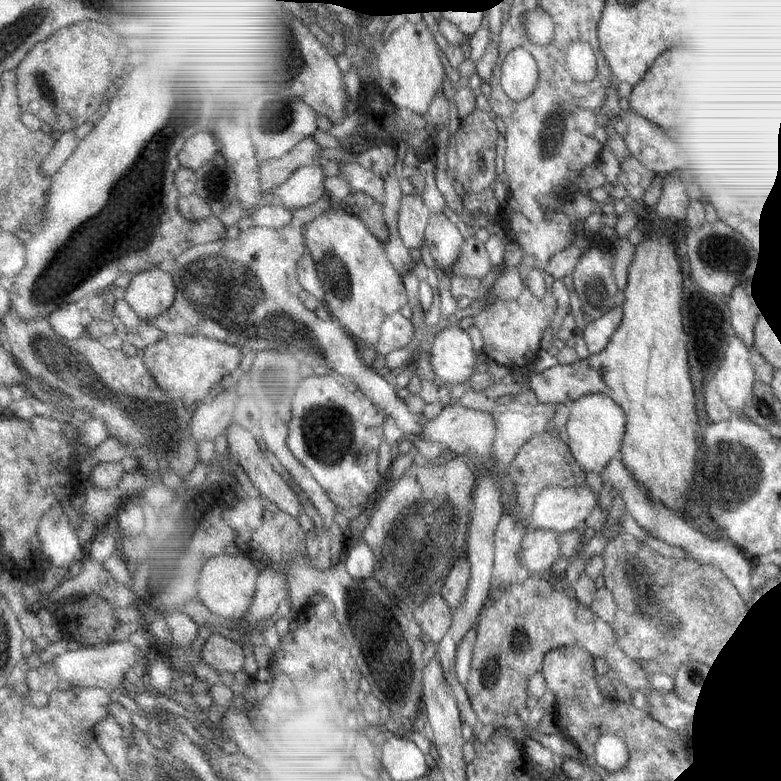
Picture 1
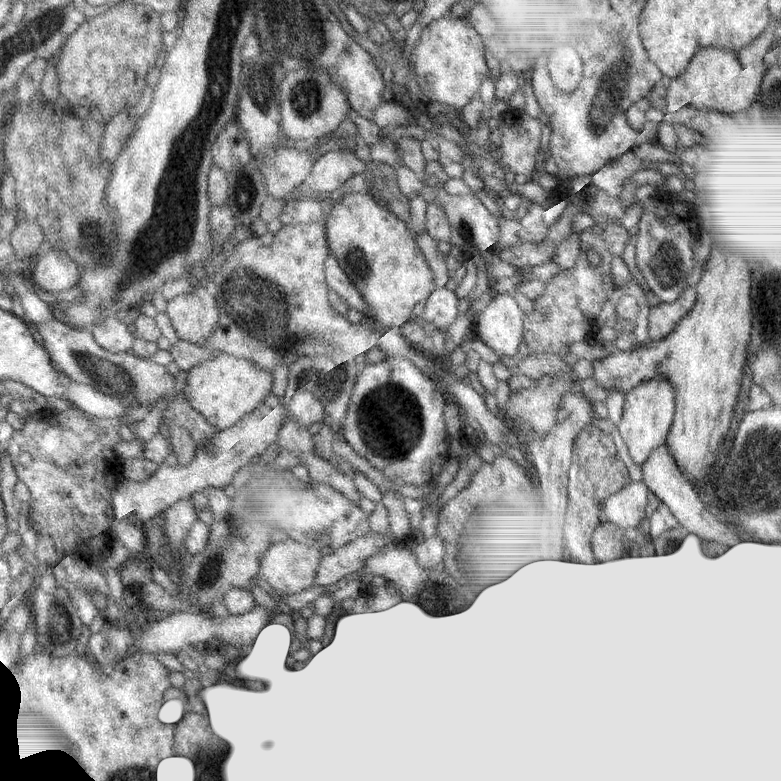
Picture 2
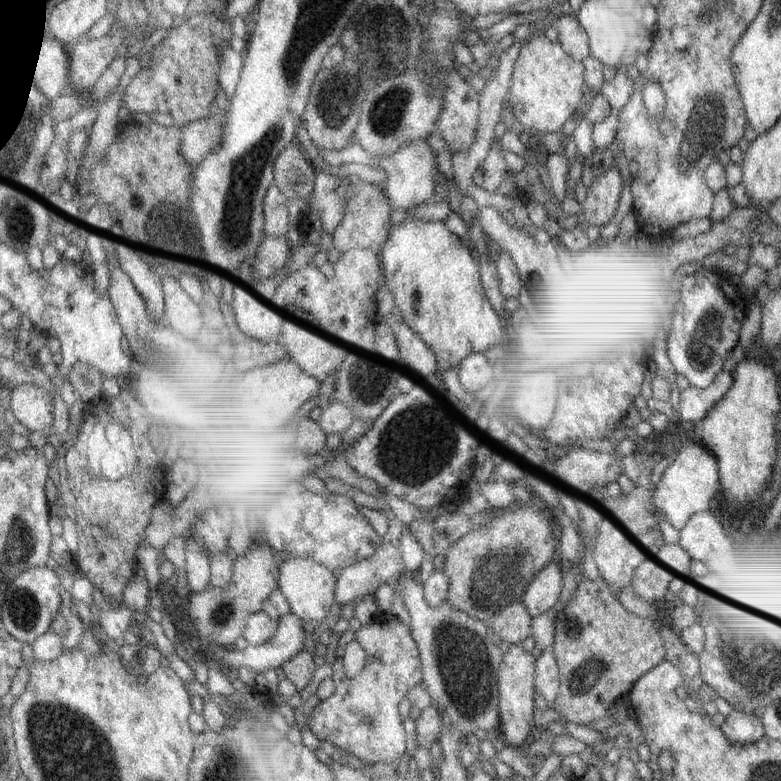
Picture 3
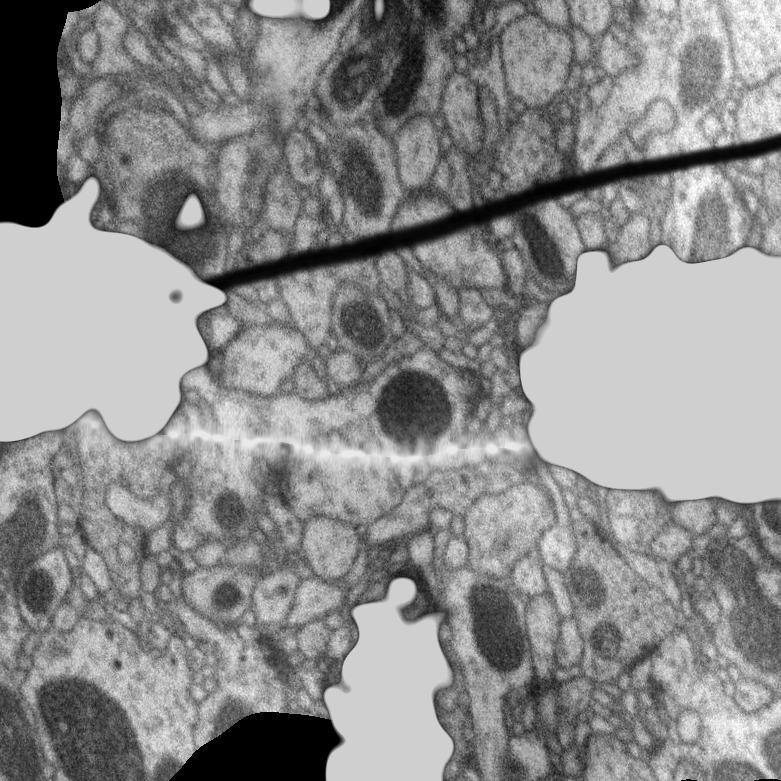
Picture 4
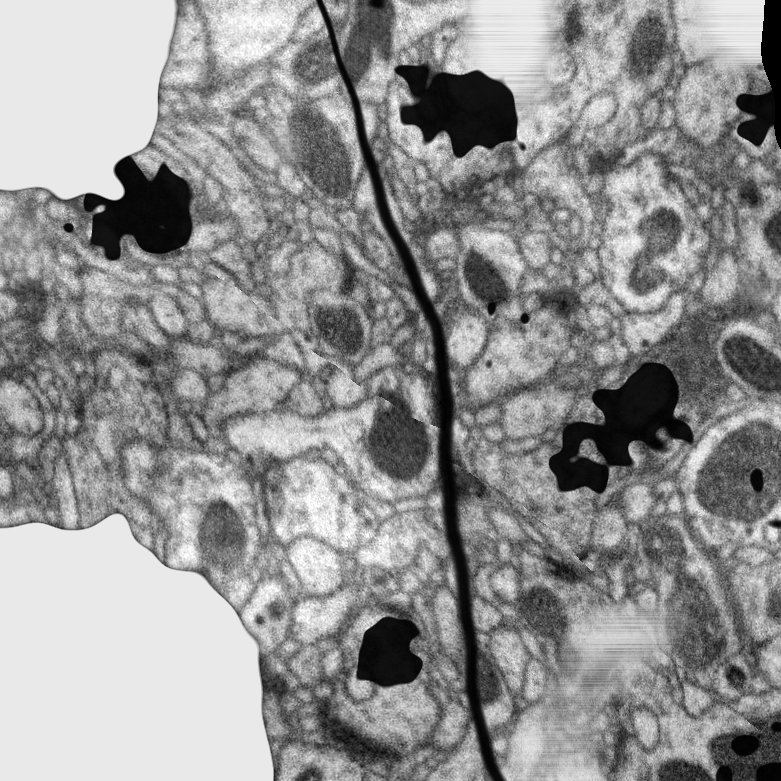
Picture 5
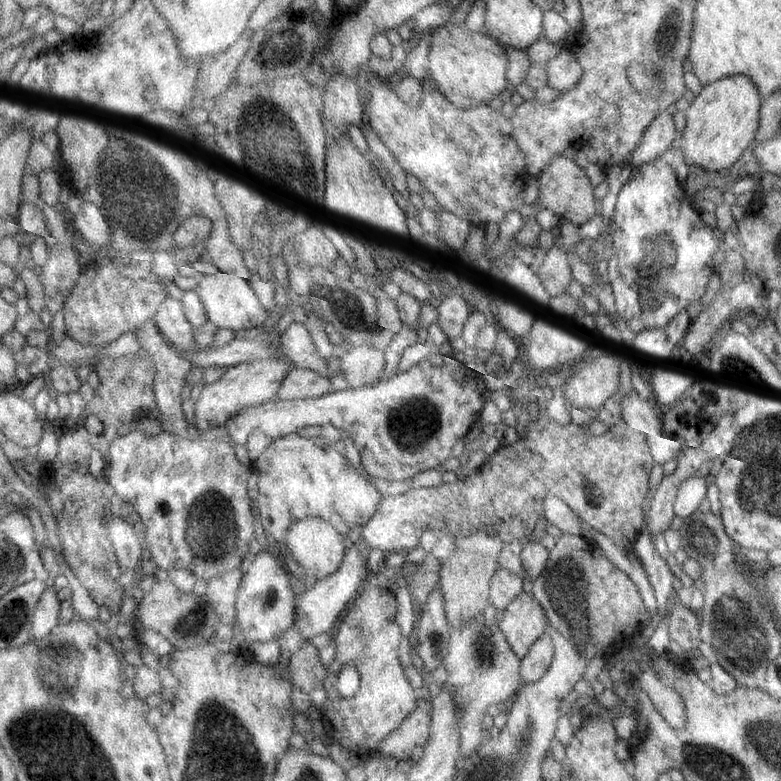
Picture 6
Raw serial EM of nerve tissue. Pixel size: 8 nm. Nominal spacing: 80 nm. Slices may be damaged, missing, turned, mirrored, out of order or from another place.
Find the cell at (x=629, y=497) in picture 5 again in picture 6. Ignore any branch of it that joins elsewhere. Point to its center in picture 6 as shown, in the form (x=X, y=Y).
(x=693, y=490)

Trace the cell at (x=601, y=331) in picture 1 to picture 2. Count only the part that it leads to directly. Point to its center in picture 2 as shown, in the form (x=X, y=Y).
(x=663, y=318)

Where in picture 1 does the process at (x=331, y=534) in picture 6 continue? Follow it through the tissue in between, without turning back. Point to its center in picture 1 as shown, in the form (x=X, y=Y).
(x=227, y=585)

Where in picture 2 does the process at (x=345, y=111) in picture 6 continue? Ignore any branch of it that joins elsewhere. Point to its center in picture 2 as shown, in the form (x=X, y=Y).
(x=332, y=172)

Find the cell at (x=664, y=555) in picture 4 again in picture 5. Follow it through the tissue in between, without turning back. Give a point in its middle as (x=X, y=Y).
(x=608, y=534)

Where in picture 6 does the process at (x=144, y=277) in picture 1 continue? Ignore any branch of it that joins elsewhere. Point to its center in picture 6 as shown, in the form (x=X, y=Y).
(x=231, y=301)

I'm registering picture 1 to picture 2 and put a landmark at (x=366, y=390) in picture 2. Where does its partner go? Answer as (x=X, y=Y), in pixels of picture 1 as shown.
(x=310, y=399)

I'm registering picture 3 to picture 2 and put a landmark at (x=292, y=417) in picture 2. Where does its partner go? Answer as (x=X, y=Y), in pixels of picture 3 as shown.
(x=315, y=431)

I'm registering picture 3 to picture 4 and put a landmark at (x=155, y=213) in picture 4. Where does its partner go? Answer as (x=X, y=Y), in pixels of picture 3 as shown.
(x=159, y=227)

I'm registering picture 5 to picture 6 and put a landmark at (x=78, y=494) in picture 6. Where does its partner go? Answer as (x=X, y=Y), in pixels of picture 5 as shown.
(x=94, y=497)

